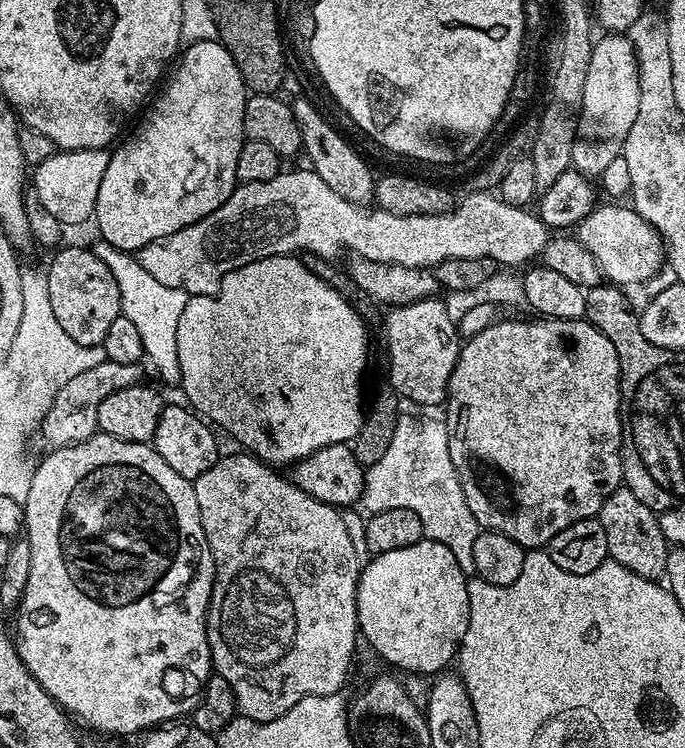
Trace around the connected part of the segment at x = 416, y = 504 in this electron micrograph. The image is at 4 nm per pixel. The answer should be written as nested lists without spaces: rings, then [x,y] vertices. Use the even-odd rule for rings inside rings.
[[[397,419],[394,438],[390,438],[390,446],[386,446],[386,454],[382,454],[382,458],[378,458],[376,463],[367,469],[363,499],[368,500],[367,511],[369,513],[394,510],[395,508],[414,510],[414,514],[418,514],[418,518],[422,518],[422,530],[425,537],[434,542],[442,542],[442,546],[446,546],[446,550],[450,550],[450,554],[454,554],[454,558],[458,558],[458,566],[462,566],[462,570],[466,574],[472,574],[476,571],[474,538],[478,538],[482,529],[470,510],[460,475],[452,461],[449,431],[449,425],[443,424],[440,420]]]

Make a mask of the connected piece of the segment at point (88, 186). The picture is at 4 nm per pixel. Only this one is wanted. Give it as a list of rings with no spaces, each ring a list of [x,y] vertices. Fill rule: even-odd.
[[[102,148],[94,150],[78,150],[66,152],[53,151],[35,165],[30,176],[31,187],[38,194],[40,204],[58,218],[58,222],[65,226],[84,224],[96,215],[98,202],[98,186],[102,186],[102,174],[106,174],[109,153]],[[36,172],[36,173],[34,173]]]

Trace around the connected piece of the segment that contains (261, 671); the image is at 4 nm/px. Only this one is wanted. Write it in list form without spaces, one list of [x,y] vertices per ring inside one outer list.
[[[237,450],[237,451],[235,451],[235,452],[233,452],[233,453],[231,453],[231,454],[224,454],[224,455],[221,455],[221,457],[220,457],[220,459],[218,459],[218,460],[216,460],[216,461],[215,461],[215,462],[214,462],[214,466],[210,466],[210,470],[206,470],[206,474],[202,474],[202,475],[201,475],[201,476],[199,476],[199,478],[198,478],[198,479],[196,479],[196,481],[195,481],[195,482],[194,482],[194,494],[195,494],[195,495],[196,495],[196,497],[197,497],[197,498],[198,498],[198,506],[199,506],[199,507],[200,507],[200,517],[201,517],[201,518],[202,518],[202,530],[203,530],[203,531],[204,531],[204,533],[205,533],[205,534],[206,534],[206,542],[207,542],[207,543],[208,543],[208,545],[209,545],[209,546],[210,546],[210,550],[211,550],[211,551],[212,551],[212,556],[213,556],[213,558],[214,558],[214,559],[216,559],[216,581],[215,581],[215,582],[214,582],[214,586],[213,586],[213,587],[212,587],[212,597],[211,597],[211,598],[210,598],[210,602],[209,602],[209,603],[208,603],[208,645],[209,645],[209,646],[210,646],[210,654],[211,654],[211,655],[212,655],[212,666],[213,666],[213,669],[214,669],[214,672],[215,672],[215,675],[218,675],[218,676],[221,676],[221,677],[222,677],[222,678],[226,678],[226,682],[230,682],[230,686],[231,686],[231,687],[232,687],[232,689],[233,689],[233,690],[234,690],[234,698],[235,698],[235,699],[236,699],[236,710],[237,710],[237,713],[239,713],[239,715],[242,715],[242,716],[244,716],[244,717],[246,717],[246,718],[247,718],[247,720],[254,720],[254,721],[256,721],[256,723],[257,723],[257,724],[261,724],[261,723],[262,723],[262,722],[270,722],[270,721],[271,721],[271,720],[273,720],[273,719],[274,719],[274,718],[278,718],[278,717],[279,717],[279,716],[281,716],[281,715],[282,715],[282,714],[286,714],[286,710],[290,710],[290,706],[294,706],[294,705],[295,705],[295,704],[297,704],[297,703],[298,703],[298,702],[302,702],[302,698],[306,698],[306,697],[307,697],[307,696],[335,696],[335,695],[337,695],[337,693],[339,693],[339,692],[340,692],[340,691],[341,691],[341,689],[340,689],[340,687],[342,687],[342,686],[343,686],[343,684],[344,684],[344,683],[346,683],[346,682],[347,682],[347,680],[348,680],[348,667],[350,667],[350,666],[351,666],[351,664],[352,664],[352,655],[354,655],[354,654],[355,654],[355,652],[356,652],[356,640],[357,640],[357,644],[358,644],[358,625],[357,625],[357,623],[356,623],[356,587],[357,587],[357,586],[358,586],[358,582],[359,582],[359,581],[360,581],[360,570],[361,570],[361,567],[362,567],[362,559],[361,559],[361,560],[360,560],[360,552],[361,552],[361,549],[360,549],[360,548],[359,548],[359,547],[358,547],[358,544],[357,544],[357,548],[358,548],[358,549],[356,549],[356,544],[355,544],[355,542],[354,542],[354,541],[352,541],[352,532],[351,532],[351,530],[350,530],[350,529],[348,529],[348,524],[347,524],[347,522],[346,522],[346,521],[344,521],[344,515],[345,515],[345,513],[344,513],[344,512],[343,512],[343,511],[341,511],[341,509],[339,509],[339,508],[337,508],[337,507],[336,507],[336,505],[334,505],[334,504],[327,504],[327,503],[326,503],[326,502],[322,502],[322,501],[321,501],[321,500],[319,500],[319,499],[318,499],[318,498],[314,498],[314,497],[313,497],[313,496],[311,496],[311,495],[310,495],[310,494],[306,494],[306,493],[305,493],[305,492],[303,492],[303,491],[302,491],[302,490],[301,490],[301,489],[300,489],[300,487],[299,487],[299,486],[298,486],[298,485],[297,485],[297,484],[293,484],[293,483],[292,483],[292,481],[291,481],[291,479],[288,479],[288,478],[285,478],[285,477],[284,477],[284,480],[283,480],[283,478],[282,478],[282,477],[280,477],[280,476],[279,476],[279,474],[278,474],[278,473],[276,473],[276,472],[279,472],[279,471],[276,471],[276,470],[273,470],[273,469],[272,469],[272,468],[271,468],[271,467],[269,467],[269,465],[267,465],[267,464],[265,464],[265,463],[264,463],[264,461],[262,461],[262,460],[257,460],[257,459],[256,459],[256,457],[255,457],[255,455],[252,455],[252,454],[249,454],[249,453],[248,453],[248,452],[247,452],[247,451],[244,451],[244,450]]]

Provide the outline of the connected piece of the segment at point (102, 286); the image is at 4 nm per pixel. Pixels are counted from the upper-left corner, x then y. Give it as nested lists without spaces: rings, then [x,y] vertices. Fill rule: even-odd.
[[[64,246],[53,256],[56,257],[53,258],[52,265],[46,268],[46,275],[54,318],[58,318],[62,330],[66,330],[74,342],[103,345],[114,318],[122,315],[118,282],[114,282],[110,266],[106,266],[103,255],[96,253],[95,256],[88,248]]]

